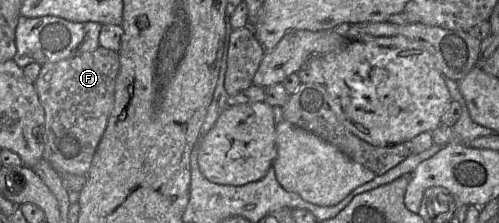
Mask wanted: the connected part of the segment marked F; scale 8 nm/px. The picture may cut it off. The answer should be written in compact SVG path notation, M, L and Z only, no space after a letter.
M99 46L79 56L46 63L33 83L45 114L43 159L58 173L87 174L113 106L118 52Z

